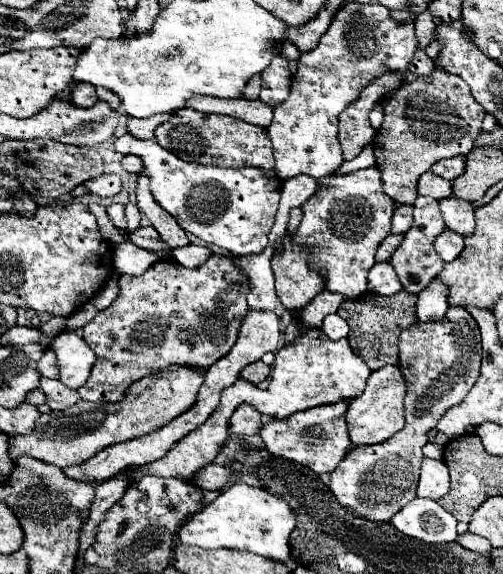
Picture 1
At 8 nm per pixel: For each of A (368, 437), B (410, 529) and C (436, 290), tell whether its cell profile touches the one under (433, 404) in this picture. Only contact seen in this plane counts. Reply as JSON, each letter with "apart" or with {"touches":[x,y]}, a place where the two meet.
{"A":{"touches":[404,414]},"B":{"touches":[401,508]},"C":{"touches":[435,320]}}

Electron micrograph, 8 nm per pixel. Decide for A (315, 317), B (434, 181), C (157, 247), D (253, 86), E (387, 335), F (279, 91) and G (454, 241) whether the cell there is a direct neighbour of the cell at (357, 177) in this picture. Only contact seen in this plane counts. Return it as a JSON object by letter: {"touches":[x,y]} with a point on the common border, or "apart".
{"A":{"touches":[337,293]},"B":"apart","C":"apart","D":"apart","E":{"touches":[358,296]},"F":"apart","G":"apart"}

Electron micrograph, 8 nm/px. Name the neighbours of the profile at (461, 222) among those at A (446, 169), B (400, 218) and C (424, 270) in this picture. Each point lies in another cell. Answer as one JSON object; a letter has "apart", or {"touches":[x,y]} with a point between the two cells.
{"A":"apart","B":"apart","C":{"touches":[441,215]}}

